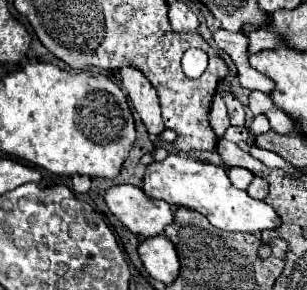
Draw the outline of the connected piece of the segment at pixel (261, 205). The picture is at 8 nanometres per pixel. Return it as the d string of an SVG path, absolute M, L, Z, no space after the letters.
M169 155L163 161L155 161L147 167L143 179L143 191L151 199L167 201L173 207L187 207L203 213L209 223L223 231L239 233L259 233L281 225L281 217L265 201L251 199L245 191L231 185L223 167L217 167L209 161L195 161L183 155Z

